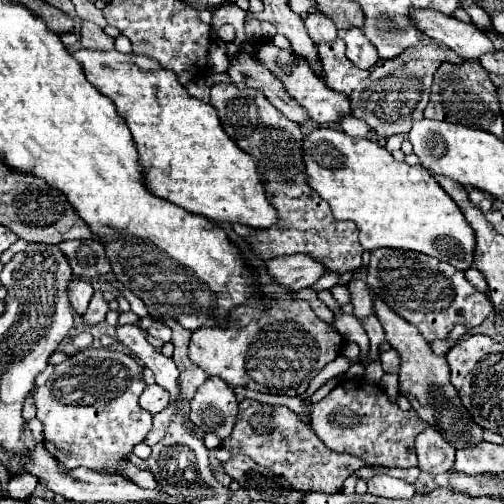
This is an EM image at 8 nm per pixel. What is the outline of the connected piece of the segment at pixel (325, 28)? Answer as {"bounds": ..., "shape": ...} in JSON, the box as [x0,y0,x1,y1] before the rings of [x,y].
{"bounds":[305,11,337,43],"shape":[[[319,11],[305,17],[305,27],[315,43],[333,41],[337,37],[337,27],[333,27],[333,21],[327,15],[321,15]]]}

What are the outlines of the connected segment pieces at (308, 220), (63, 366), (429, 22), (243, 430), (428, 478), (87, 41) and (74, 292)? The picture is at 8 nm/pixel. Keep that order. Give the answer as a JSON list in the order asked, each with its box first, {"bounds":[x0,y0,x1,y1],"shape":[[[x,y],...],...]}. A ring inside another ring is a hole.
[{"bounds":[211,83,363,273],"shape":[[[219,83],[211,87],[211,105],[215,107],[225,133],[255,159],[257,173],[265,187],[267,201],[277,209],[277,223],[269,229],[257,229],[245,237],[251,251],[261,259],[273,259],[291,253],[303,253],[325,267],[325,273],[347,273],[361,267],[363,247],[359,243],[359,231],[353,223],[337,221],[331,215],[329,203],[325,203],[317,191],[307,183],[303,141],[305,133],[293,121],[289,121],[259,89],[239,89],[233,83]]]},{"bounds":[35,347,151,473],"shape":[[[89,347],[67,357],[35,393],[45,447],[65,469],[89,467],[119,473],[119,463],[129,459],[133,447],[143,443],[151,429],[151,415],[139,407],[139,395],[145,385],[143,365],[127,353]]]},{"bounds":[409,9,495,59],"shape":[[[409,9],[409,17],[421,33],[439,43],[445,43],[463,59],[473,59],[481,53],[495,51],[491,39],[481,33],[473,23],[463,23],[435,9]]]},{"bounds":[221,399,369,493],"shape":[[[243,399],[239,403],[239,417],[233,427],[231,437],[223,439],[221,447],[229,453],[249,455],[255,463],[269,467],[275,475],[283,475],[297,491],[319,491],[319,493],[339,493],[343,489],[345,479],[361,469],[369,467],[365,461],[349,455],[349,453],[335,453],[327,449],[311,431],[307,423],[301,423],[297,415],[279,405],[265,405],[253,399]]]},{"bounds":[414,472,436,494],"shape":[[[421,472],[417,481],[414,484],[415,491],[419,494],[429,494],[436,489],[434,482],[435,475]]]},{"bounds":[81,21,113,49],"shape":[[[83,21],[81,25],[81,45],[87,49],[113,49],[113,39],[95,23]]]},{"bounds":[69,279,93,315],"shape":[[[73,279],[73,283],[69,283],[69,301],[77,315],[85,315],[91,295],[93,295],[93,287],[89,283],[79,279]]]}]

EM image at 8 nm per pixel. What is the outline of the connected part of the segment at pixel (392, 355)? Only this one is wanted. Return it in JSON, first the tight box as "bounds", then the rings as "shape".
{"bounds":[381,349,399,373],"shape":[[[389,349],[389,351],[381,353],[381,365],[383,365],[385,373],[395,373],[399,369],[399,355],[397,355],[397,351]]]}

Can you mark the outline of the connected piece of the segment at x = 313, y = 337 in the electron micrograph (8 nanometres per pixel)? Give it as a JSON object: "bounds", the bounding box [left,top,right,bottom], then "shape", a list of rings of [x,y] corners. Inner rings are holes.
{"bounds":[189,297,345,397],"shape":[[[263,297],[235,309],[223,327],[201,327],[193,331],[189,343],[189,359],[207,375],[221,377],[229,387],[295,397],[307,389],[317,371],[341,353],[345,343],[333,325],[313,313],[307,301]]]}

